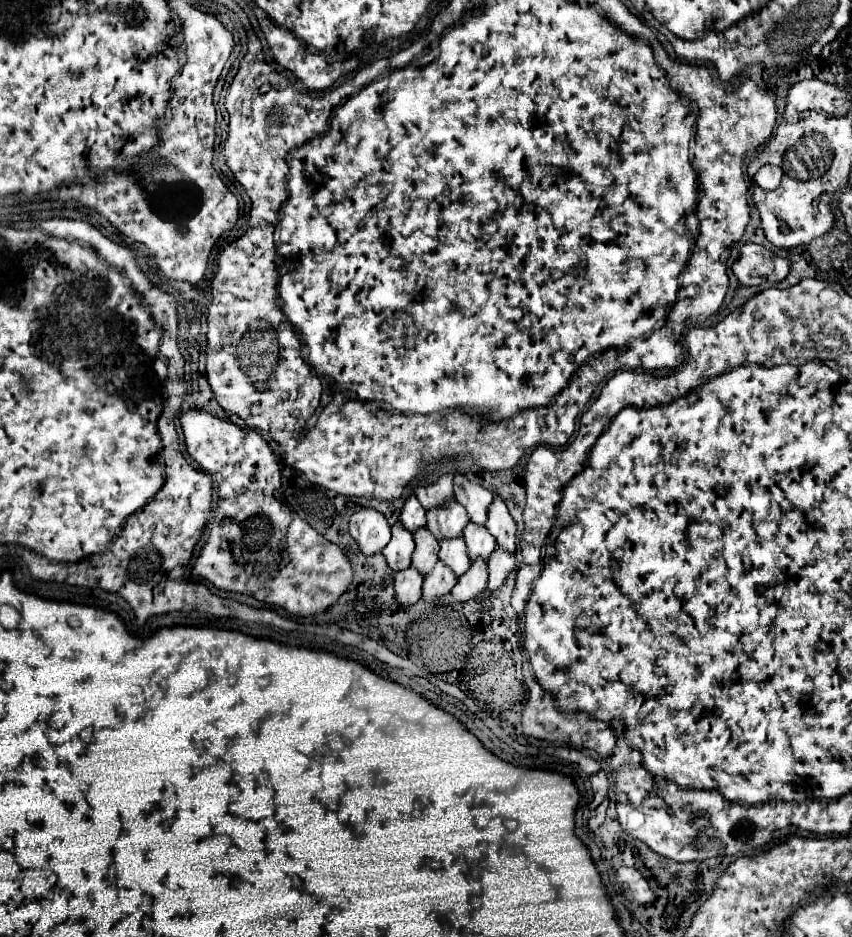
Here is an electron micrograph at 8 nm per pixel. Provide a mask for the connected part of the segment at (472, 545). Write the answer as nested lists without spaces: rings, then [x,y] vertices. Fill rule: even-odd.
[[[469,523],[463,531],[463,539],[467,543],[467,553],[469,553],[471,561],[475,561],[477,557],[481,557],[483,561],[489,561],[489,553],[493,553],[495,539],[491,537],[491,533],[485,527]]]

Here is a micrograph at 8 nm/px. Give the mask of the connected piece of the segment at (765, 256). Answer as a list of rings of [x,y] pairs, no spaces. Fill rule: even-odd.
[[[745,243],[741,247],[739,261],[733,263],[733,273],[745,287],[779,283],[789,275],[789,259],[777,257],[763,245]]]

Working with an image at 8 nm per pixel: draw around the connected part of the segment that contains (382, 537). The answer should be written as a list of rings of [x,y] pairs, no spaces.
[[[361,509],[349,521],[349,533],[357,541],[359,551],[367,557],[385,549],[391,539],[391,527],[383,513],[375,509]]]

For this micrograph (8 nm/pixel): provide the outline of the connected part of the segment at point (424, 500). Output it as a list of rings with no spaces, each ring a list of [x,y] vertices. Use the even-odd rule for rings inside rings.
[[[451,473],[441,475],[441,477],[437,479],[437,483],[433,483],[433,485],[419,485],[419,487],[415,489],[415,495],[417,495],[419,503],[421,503],[427,511],[445,505],[447,501],[453,499],[453,475],[451,475]]]

